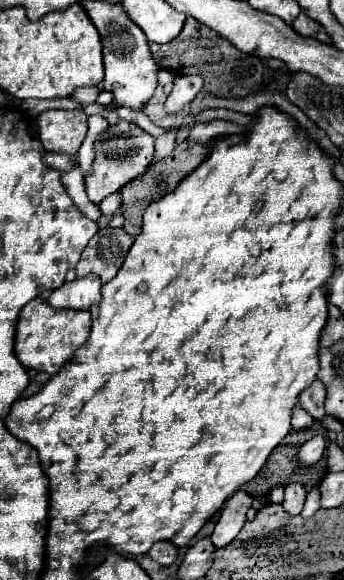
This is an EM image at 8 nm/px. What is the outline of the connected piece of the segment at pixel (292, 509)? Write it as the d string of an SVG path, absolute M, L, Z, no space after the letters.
M300 482L294 484L286 484L286 494L284 494L284 510L288 514L300 514L304 508L304 500L306 500L306 488Z

